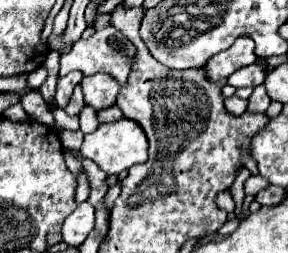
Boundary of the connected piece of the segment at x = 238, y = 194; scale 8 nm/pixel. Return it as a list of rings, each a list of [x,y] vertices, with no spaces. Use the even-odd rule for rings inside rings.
[[[242,169],[242,171],[238,173],[238,177],[236,177],[236,181],[234,181],[232,189],[230,189],[232,199],[234,199],[234,203],[236,203],[234,213],[236,213],[236,217],[240,217],[240,219],[244,219],[244,217],[246,217],[246,215],[242,215],[242,213],[244,213],[242,203],[244,203],[244,183],[246,183],[246,179],[248,179],[248,177],[250,177],[250,171],[248,171],[248,169]]]

